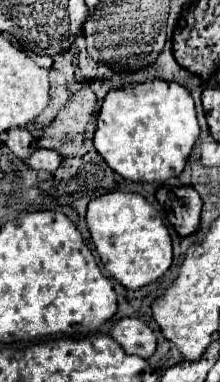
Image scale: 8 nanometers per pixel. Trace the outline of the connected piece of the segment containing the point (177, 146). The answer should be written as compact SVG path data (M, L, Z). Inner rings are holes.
M155 77L115 87L105 95L93 147L121 177L137 183L165 183L183 171L197 137L199 123L189 91L179 83Z

